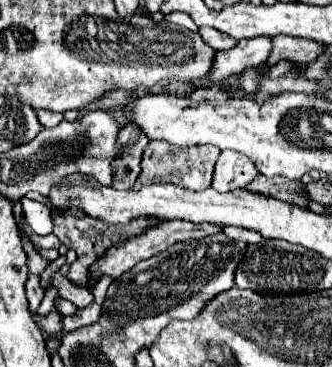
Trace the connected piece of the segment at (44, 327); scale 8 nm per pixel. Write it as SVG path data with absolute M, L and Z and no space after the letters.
M53 309L53 311L51 311L49 315L45 315L45 317L35 317L35 321L37 321L37 325L41 327L41 331L45 333L45 337L51 337L51 335L55 335L55 333L61 331L61 327L63 327L61 319L63 319L63 315L61 315L57 309Z

